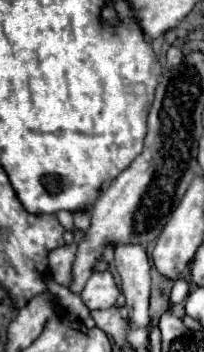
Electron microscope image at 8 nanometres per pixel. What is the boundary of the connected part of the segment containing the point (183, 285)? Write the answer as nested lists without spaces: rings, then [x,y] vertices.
[[[178,279],[178,285],[172,287],[172,301],[170,305],[176,305],[178,301],[184,301],[188,295],[188,283],[184,279]]]

